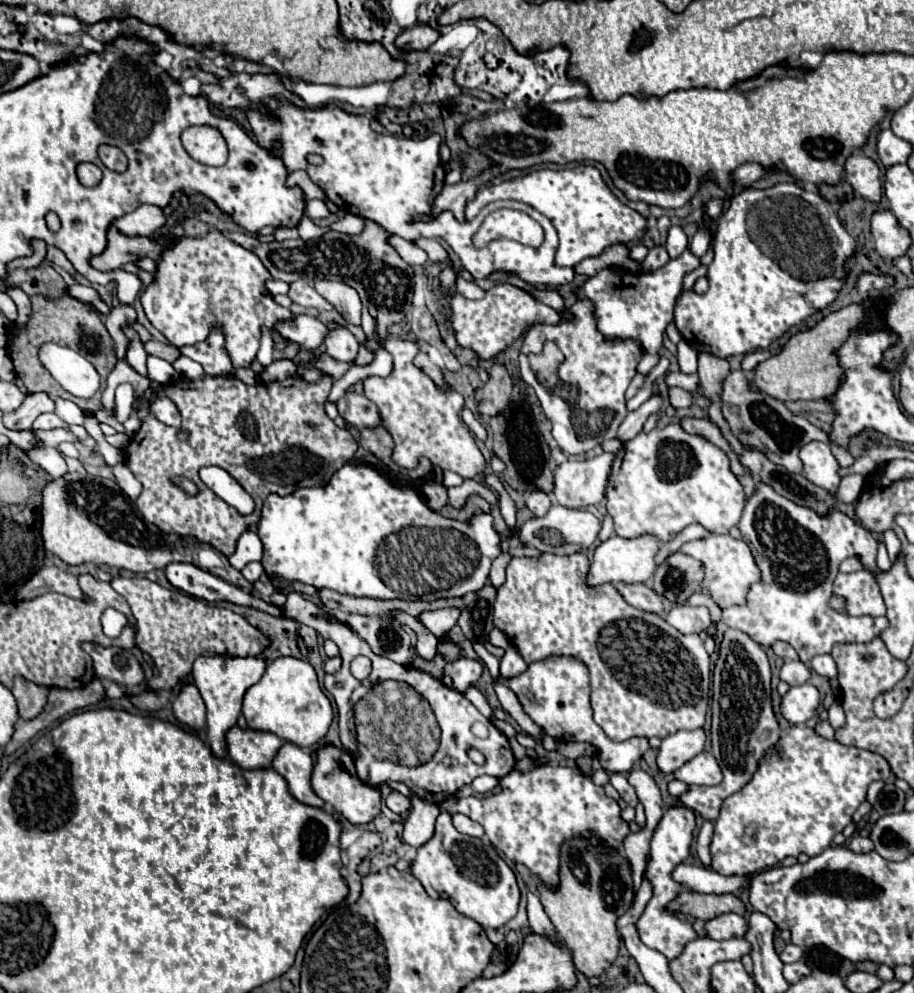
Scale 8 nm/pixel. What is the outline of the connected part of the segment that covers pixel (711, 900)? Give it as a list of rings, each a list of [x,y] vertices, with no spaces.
[[[681,890],[677,898],[673,898],[667,904],[669,912],[681,912],[689,914],[693,918],[709,920],[725,912],[743,914],[743,902],[735,894],[723,894],[723,896],[711,896],[711,894],[697,894],[691,890]]]

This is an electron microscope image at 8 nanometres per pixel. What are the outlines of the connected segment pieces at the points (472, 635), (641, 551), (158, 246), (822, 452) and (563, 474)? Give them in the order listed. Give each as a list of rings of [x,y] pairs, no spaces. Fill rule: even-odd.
[[[487,584],[477,594],[473,594],[473,598],[465,598],[465,602],[467,608],[459,616],[459,626],[469,640],[485,642],[493,628],[491,608],[495,602],[495,590]]]
[[[643,534],[637,538],[621,538],[621,536],[613,536],[605,542],[601,542],[595,548],[593,560],[591,560],[591,568],[587,574],[587,582],[591,586],[597,584],[605,584],[605,582],[647,582],[653,574],[655,574],[655,554],[659,550],[659,540],[653,534]]]
[[[115,226],[109,228],[107,232],[107,248],[103,254],[95,256],[91,260],[91,266],[97,270],[117,270],[127,262],[137,262],[141,258],[153,258],[161,260],[163,252],[177,242],[175,234],[165,234],[161,238],[145,238],[145,236],[125,236],[119,232]]]
[[[811,442],[801,450],[801,460],[803,460],[803,474],[807,480],[811,480],[815,486],[835,494],[839,488],[839,476],[837,476],[837,460],[833,458],[829,444],[825,442]]]
[[[603,452],[597,460],[567,460],[555,466],[555,500],[567,508],[585,508],[605,496],[615,454]]]

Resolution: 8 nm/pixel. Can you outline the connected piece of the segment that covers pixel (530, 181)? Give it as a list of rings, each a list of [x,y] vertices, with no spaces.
[[[575,166],[551,172],[537,170],[529,176],[517,178],[513,182],[503,182],[495,186],[487,186],[475,194],[475,198],[465,208],[465,218],[471,220],[479,214],[481,202],[493,202],[499,198],[513,198],[527,202],[541,214],[545,214],[559,234],[559,248],[555,254],[555,264],[559,266],[577,266],[583,258],[595,256],[603,252],[607,246],[615,242],[629,244],[639,240],[645,230],[645,218],[619,202],[613,192],[605,186],[601,174],[593,166]]]

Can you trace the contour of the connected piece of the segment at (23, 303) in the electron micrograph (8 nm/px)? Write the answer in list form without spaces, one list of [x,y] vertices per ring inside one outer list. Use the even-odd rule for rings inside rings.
[[[5,284],[7,286],[7,294],[15,300],[17,308],[19,308],[19,316],[17,316],[17,324],[23,326],[27,322],[27,316],[31,312],[31,300],[29,296],[19,288],[19,286],[11,286],[11,284]]]

